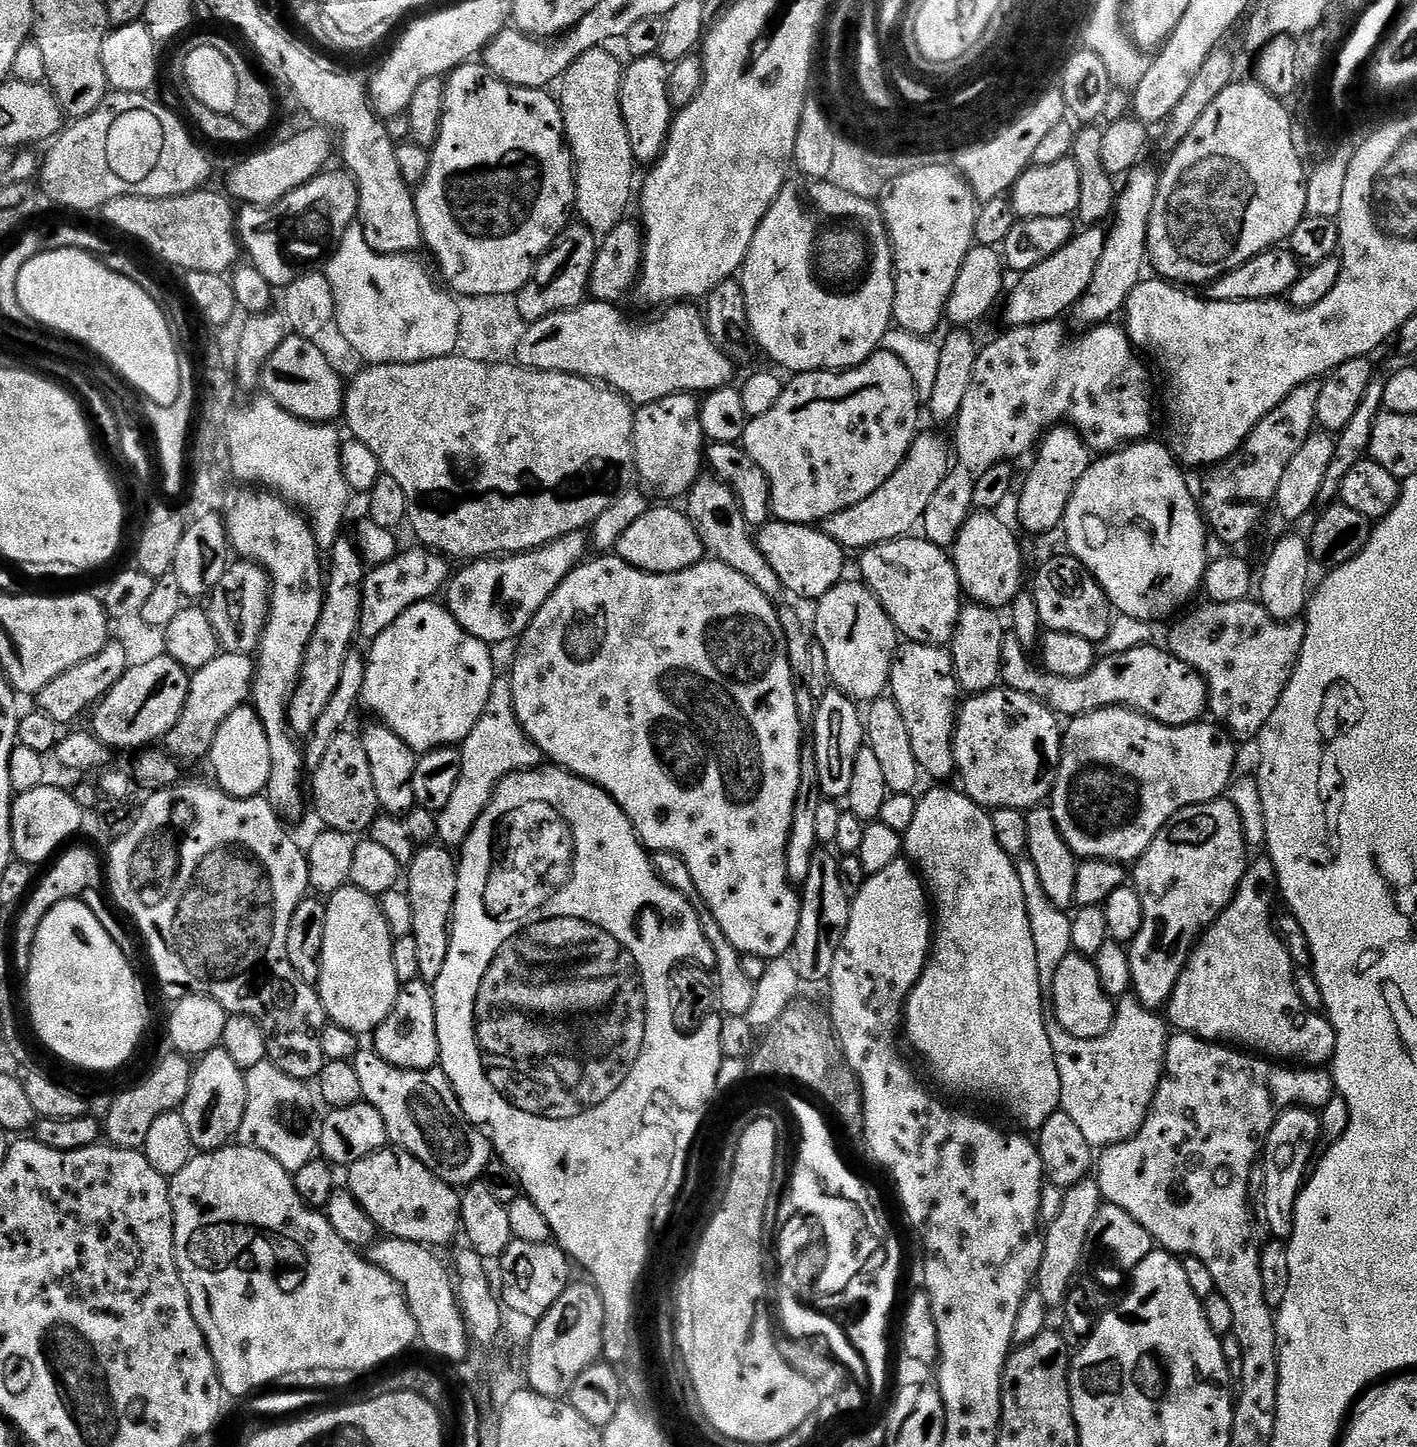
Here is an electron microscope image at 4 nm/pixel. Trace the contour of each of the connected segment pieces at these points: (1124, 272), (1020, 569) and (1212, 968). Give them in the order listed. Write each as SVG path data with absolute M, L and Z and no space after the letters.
M1144 162L1127 173L1124 182L1116 197L1112 229L1109 227L1104 237L1102 258L1098 258L1098 266L1094 266L1094 278L1074 309L1077 322L1084 324L1080 326L1107 324L1113 318L1119 317L1134 286L1138 286L1145 275L1144 264L1146 268L1148 260L1148 227L1150 214L1154 214L1154 202L1158 198L1160 172L1152 169L1148 162Z
M992 510L973 511L956 536L956 543L951 545L950 555L960 579L961 593L973 605L1003 610L1012 605L1025 587L1024 556L1007 522L996 515Z
M1261 858L1261 860L1253 859L1248 865L1246 874L1240 879L1240 885L1236 887L1234 898L1226 906L1224 913L1222 913L1222 915L1204 931L1204 935L1196 941L1196 947L1192 949L1192 954L1188 957L1188 964L1182 970L1182 974L1174 986L1172 997L1168 999L1166 1005L1166 1020L1177 1033L1185 1032L1191 1036L1196 1036L1200 1040L1223 1042L1228 1046L1239 1046L1241 1049L1251 1050L1253 1053L1263 1054L1268 1058L1277 1056L1277 1058L1280 1059L1277 1061L1280 1062L1299 1062L1304 1066L1324 1066L1331 1061L1332 1055L1336 1052L1336 1031L1331 1028L1330 1020L1327 1015L1321 1014L1319 1011L1317 1011L1318 1013L1311 1012L1311 1010L1308 1009L1307 1002L1300 997L1300 992L1296 989L1296 972L1298 972L1298 968L1297 965L1293 964L1290 954L1286 950L1284 939L1281 938L1279 932L1276 930L1276 925L1274 923L1274 909L1277 907L1276 902L1278 904L1278 885L1276 882L1276 871L1274 870L1271 860L1267 858Z

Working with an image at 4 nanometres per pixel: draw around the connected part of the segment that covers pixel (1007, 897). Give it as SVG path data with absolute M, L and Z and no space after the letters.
M948 786L932 787L936 788L930 789L924 797L921 795L917 799L914 822L910 822L910 830L902 836L903 851L907 859L922 873L927 891L930 893L931 903L934 905L934 939L930 949L930 959L924 965L924 973L920 975L920 981L908 995L904 1010L903 1027L906 1029L906 1040L908 1036L909 1042L924 1055L925 1062L936 1071L937 1078L950 1091L961 1092L964 1096L981 1096L992 1104L1001 1104L1021 1124L1019 1125L1021 1129L1029 1128L1024 1130L1036 1134L1060 1108L1062 1078L1058 1078L1054 1050L1046 1034L1046 998L1038 982L1038 954L1034 954L1034 934L1030 934L1030 918L1026 914L1026 898L1022 894L1022 882L1018 882L1018 870L1013 857L1008 856L1006 850L998 846L998 838L994 838L991 815L980 805L975 804L963 790L955 792L952 788L944 788Z

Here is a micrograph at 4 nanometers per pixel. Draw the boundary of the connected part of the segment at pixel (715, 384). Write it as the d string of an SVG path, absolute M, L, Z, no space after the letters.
M583 302L577 305L576 308L566 309L564 312L552 313L549 316L542 318L540 321L535 321L527 325L521 334L520 340L516 341L515 363L521 368L533 368L535 372L569 372L572 376L586 376L590 380L597 381L617 392L621 396L627 398L633 405L649 404L655 400L661 400L667 396L675 396L677 394L707 394L715 388L722 388L733 383L732 371L734 365L728 359L725 352L720 352L718 346L710 338L708 327L704 321L704 313L695 303L681 302L665 307L659 313L657 320L652 320L649 324L631 324L626 317L620 313L621 309L614 304L601 304L599 302Z

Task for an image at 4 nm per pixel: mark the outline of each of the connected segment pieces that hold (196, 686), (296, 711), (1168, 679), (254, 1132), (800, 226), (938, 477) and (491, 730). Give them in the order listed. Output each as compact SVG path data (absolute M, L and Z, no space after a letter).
M221 651L219 656L206 662L206 666L195 669L190 676L190 690L186 694L186 706L182 706L182 718L178 718L174 730L170 730L170 734L164 737L163 747L180 762L200 760L203 756L205 759L214 746L214 734L218 734L218 726L222 726L222 722L226 722L226 718L230 718L234 710L245 707L249 703L254 681L256 681L256 665L253 657L233 652Z
M341 538L330 549L332 561L326 564L326 583L324 585L324 605L318 618L318 626L304 651L304 661L300 671L300 681L292 691L288 703L288 725L293 736L307 738L316 731L318 718L326 710L326 702L334 695L338 678L342 674L342 662L353 651L355 640L360 631L362 614L362 586L366 575L364 557L360 554L359 543L355 539Z
M1011 634L1005 635L1002 642L1000 679L1003 687L1012 688L1015 692L1025 692L1027 696L1035 696L1037 700L1048 705L1057 717L1075 718L1085 716L1087 712L1097 712L1099 708L1131 708L1134 712L1143 712L1152 720L1157 720L1169 726L1186 726L1205 719L1208 712L1208 687L1206 682L1189 664L1182 662L1177 656L1163 647L1152 648L1151 643L1146 643L1141 648L1126 650L1126 654L1114 654L1097 659L1096 665L1082 678L1058 678L1049 672L1036 668L1027 660L1026 649L1018 638Z
M263 1060L257 1065L245 1069L246 1082L246 1111L242 1116L242 1123L236 1135L237 1143L250 1145L270 1154L281 1163L282 1168L295 1174L308 1162L315 1159L318 1152L317 1139L306 1134L292 1134L284 1124L282 1110L294 1108L300 1110L308 1107L314 1100L314 1094L305 1081L292 1079L288 1074L278 1070L271 1060Z
M792 178L784 185L784 189L778 194L778 198L770 206L770 210L762 218L762 222L758 226L758 230L754 234L754 242L750 242L750 250L744 259L744 266L738 273L738 279L742 290L746 294L746 314L750 322L750 330L752 331L752 340L773 360L776 364L781 364L784 368L789 368L789 373L799 374L802 372L827 372L829 370L843 370L845 368L856 368L859 364L865 364L872 353L881 347L883 336L893 327L892 307L894 306L894 290L896 289L896 274L892 266L892 240L888 236L888 227L884 221L884 216L880 212L880 205L875 199L867 200L860 198L855 194L847 193L845 190L840 190L838 186L834 186L828 180L807 180L804 178Z
M921 431L898 470L894 470L894 474L890 474L874 494L870 494L870 498L862 498L858 506L850 506L823 521L822 531L846 550L863 550L882 542L903 540L917 531L926 514L926 506L930 506L930 498L934 498L938 486L942 486L942 478L946 478L949 467L949 441L947 444L936 432Z
M498 678L494 682L490 690L490 702L486 702L482 718L478 718L474 730L470 730L459 749L462 754L462 774L458 778L458 786L454 786L450 802L446 802L444 809L436 816L439 843L449 850L461 847L470 835L476 819L491 802L492 793L510 773L539 768L546 760L544 751L529 738L526 730L520 725L514 706L512 682L508 678Z

